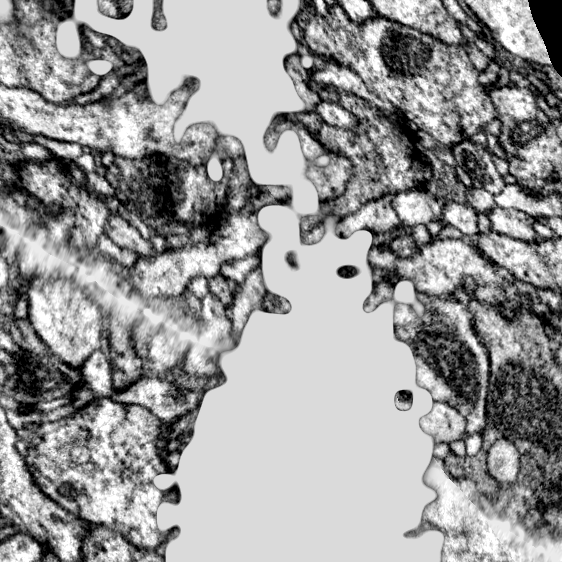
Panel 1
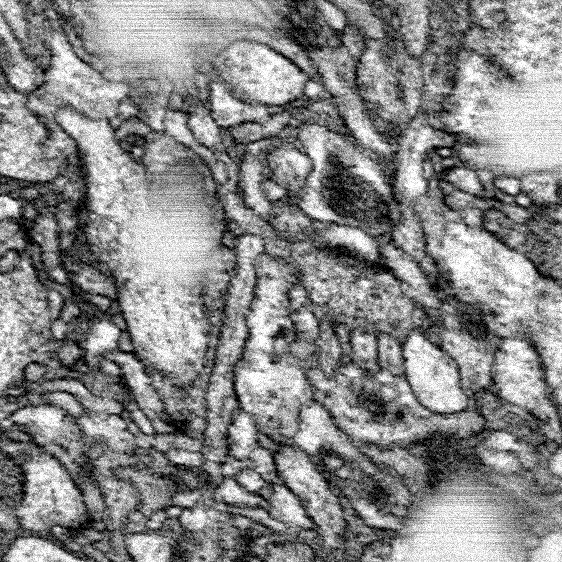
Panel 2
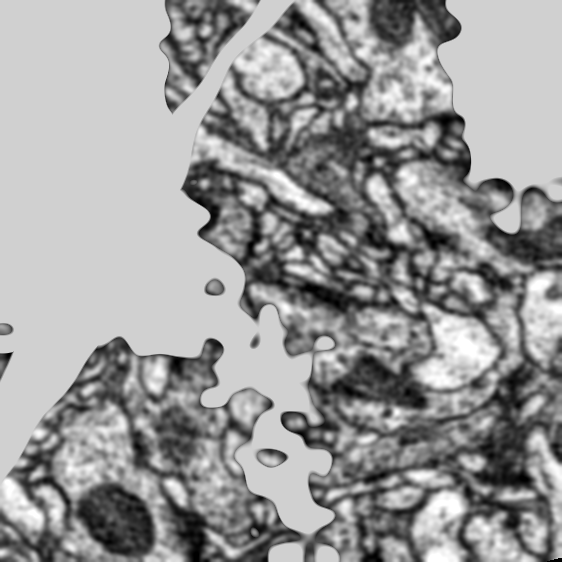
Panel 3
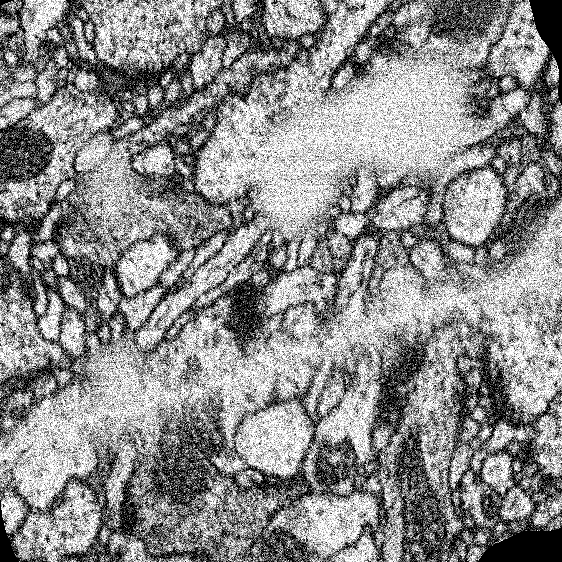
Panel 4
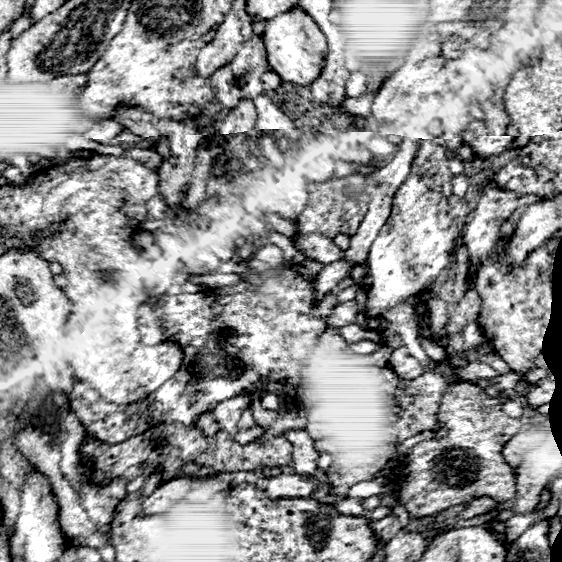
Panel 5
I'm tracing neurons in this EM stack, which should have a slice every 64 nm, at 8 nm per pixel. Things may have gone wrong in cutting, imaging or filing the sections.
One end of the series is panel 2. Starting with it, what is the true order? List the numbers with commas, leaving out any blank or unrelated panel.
2, 1, 4, 3, 5

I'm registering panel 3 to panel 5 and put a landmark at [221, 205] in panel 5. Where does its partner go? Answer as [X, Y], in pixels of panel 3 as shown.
[343, 204]

